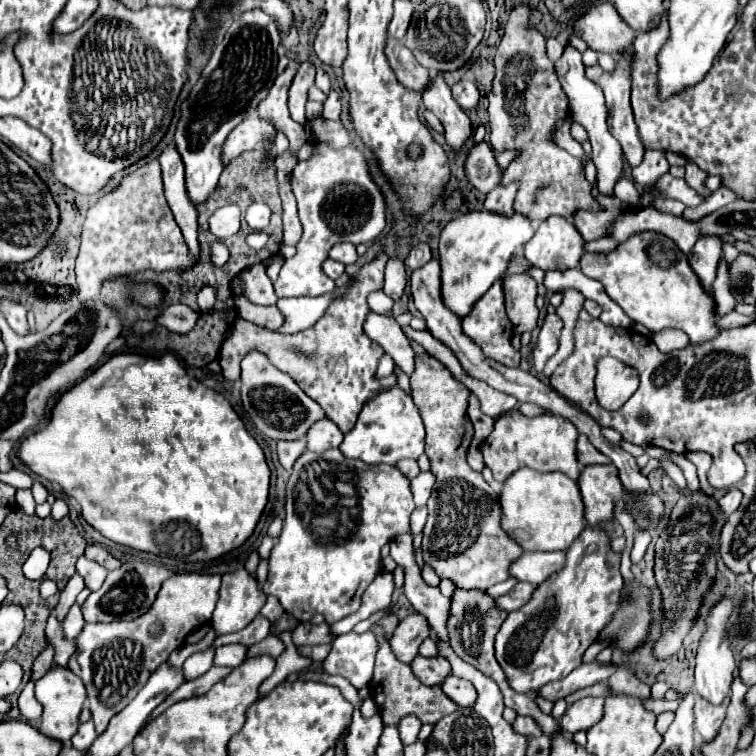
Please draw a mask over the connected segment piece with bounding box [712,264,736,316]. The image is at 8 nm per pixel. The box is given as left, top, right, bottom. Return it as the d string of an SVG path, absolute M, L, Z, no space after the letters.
M722 264L718 268L718 276L716 276L714 284L712 284L712 296L716 300L716 312L718 312L718 316L724 316L736 304L730 288L728 288L728 266L726 264Z

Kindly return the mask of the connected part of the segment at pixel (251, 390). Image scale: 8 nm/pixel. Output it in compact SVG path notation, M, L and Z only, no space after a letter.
M250 352L242 360L242 406L256 428L272 440L304 438L308 428L326 416L324 410L304 394L290 376L276 370L260 352Z

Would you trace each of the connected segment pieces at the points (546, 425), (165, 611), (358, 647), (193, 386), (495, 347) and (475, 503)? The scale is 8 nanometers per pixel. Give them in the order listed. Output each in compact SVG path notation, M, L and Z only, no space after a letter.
M510 410L496 418L492 434L482 442L480 450L484 454L484 464L492 470L498 482L504 482L512 472L528 466L538 472L564 472L568 478L576 480L580 474L580 464L576 460L576 426L558 416L534 416L528 418L520 410Z
M201 573L176 574L168 578L152 608L136 620L112 624L86 624L78 636L76 656L70 658L70 670L86 684L92 720L96 734L102 734L114 714L118 714L138 690L148 682L150 674L168 660L170 652L184 644L188 632L206 624L212 618L221 576L204 576Z
M368 632L342 634L332 642L332 650L322 662L322 668L326 674L344 676L356 688L366 688L372 680L376 648L378 640L376 636L368 636Z
M138 354L112 356L96 372L92 372L88 378L84 378L76 386L72 386L72 390L68 390L60 396L46 428L24 438L24 442L18 450L18 456L40 478L58 482L62 486L62 490L82 506L84 520L92 528L96 528L102 536L106 536L108 540L142 550L142 552L152 552L158 556L168 554L168 556L180 558L184 562L214 560L214 558L220 558L220 556L236 550L238 546L242 546L252 536L252 532L266 508L268 488L270 488L270 468L266 464L262 448L248 434L248 430L244 428L244 422L234 412L230 402L222 394L206 388L200 380L196 380L174 354L164 354L162 358L144 358Z
M504 278L496 280L496 284L492 284L492 288L472 306L472 312L461 321L462 330L466 332L484 352L484 356L504 364L504 366L518 366L520 362L520 352L516 352L510 344L512 338L512 322L506 316L506 308L504 308L504 288L502 288Z
M426 352L416 354L416 368L410 376L412 400L420 410L422 422L426 426L426 456L430 458L430 472L436 476L436 484L432 488L432 496L428 500L428 520L422 532L422 558L424 564L432 566L432 570L440 578L450 578L458 588L464 590L488 590L490 586L508 578L508 566L514 562L522 548L508 538L508 534L500 528L500 504L498 494L484 482L480 472L474 472L466 462L466 450L472 440L472 422L466 414L470 390L452 378L450 370L438 362L434 356Z

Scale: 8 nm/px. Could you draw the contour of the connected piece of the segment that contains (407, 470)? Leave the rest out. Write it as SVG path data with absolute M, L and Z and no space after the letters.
M400 460L400 464L396 464L396 468L398 468L406 478L410 478L410 480L420 472L416 460Z

